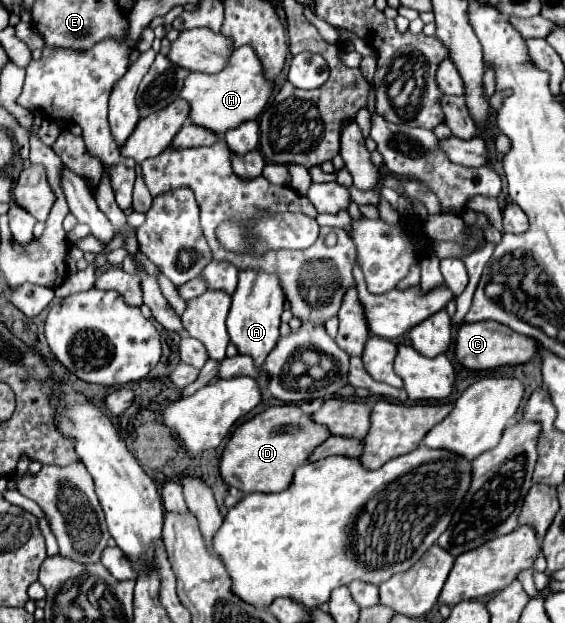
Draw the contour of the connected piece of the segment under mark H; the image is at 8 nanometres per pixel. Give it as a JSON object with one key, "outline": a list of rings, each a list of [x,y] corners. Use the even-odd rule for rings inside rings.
{"outline":[[[241,46],[233,52],[231,62],[217,74],[191,72],[181,90],[181,98],[191,102],[191,120],[199,126],[223,134],[243,120],[255,120],[265,108],[275,82],[265,76],[265,68],[251,46]]]}

